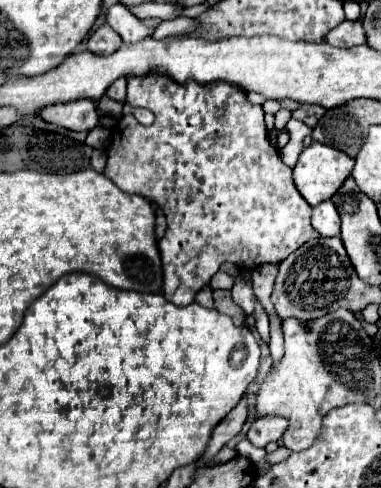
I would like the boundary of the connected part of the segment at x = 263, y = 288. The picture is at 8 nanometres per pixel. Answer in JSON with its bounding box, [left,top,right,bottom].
[252,264,278,318]

